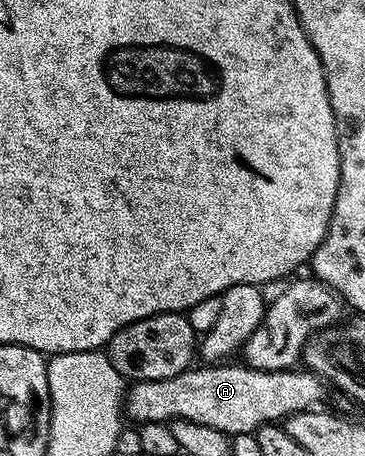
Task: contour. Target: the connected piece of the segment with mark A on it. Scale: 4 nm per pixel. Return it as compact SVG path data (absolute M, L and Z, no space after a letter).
M194 365L189 370L163 381L134 382L128 388L123 400L124 410L138 424L163 423L174 419L199 421L201 425L211 425L224 435L247 435L256 433L264 423L284 421L300 411L314 410L325 399L327 383L320 375L308 369L290 369L288 371L260 371L254 367L238 365Z

